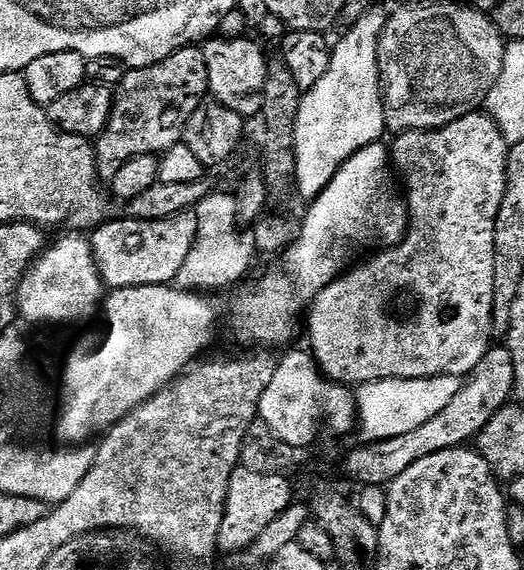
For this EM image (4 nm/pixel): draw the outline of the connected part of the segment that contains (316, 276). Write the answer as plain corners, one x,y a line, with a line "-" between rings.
384,144
363,147
351,159
347,159
339,167
335,179
317,196
308,202
305,222
301,225
301,234
296,234
295,240
284,250
283,258
289,265
293,265
293,281
285,273
265,273
261,282
245,297
245,306
237,313
237,329
249,341
258,341
258,346
273,347
271,345
288,346
293,332
297,329
297,312
304,310
307,303
312,302
315,294
323,291
332,281
336,281
346,272
350,263
356,262
362,255
381,247
392,247
405,238
409,229
409,207
402,190
399,188
398,178
395,176
391,153

